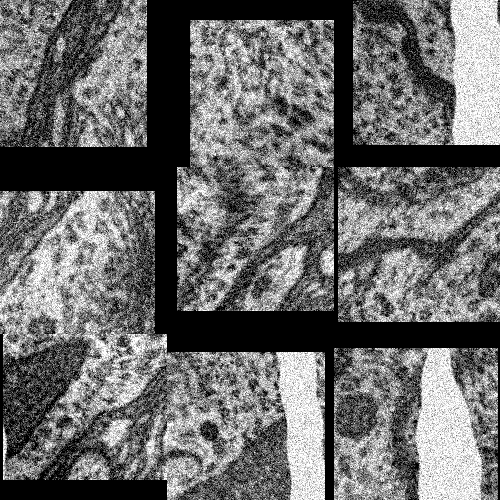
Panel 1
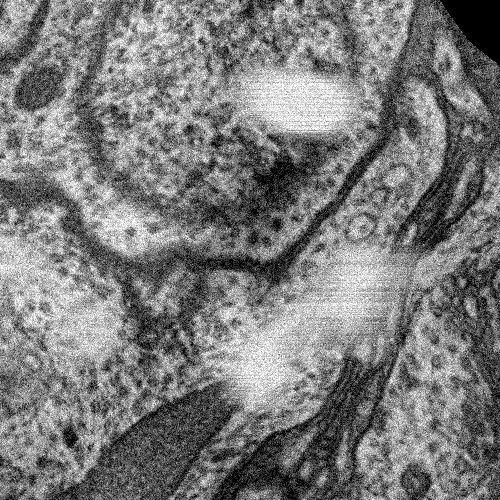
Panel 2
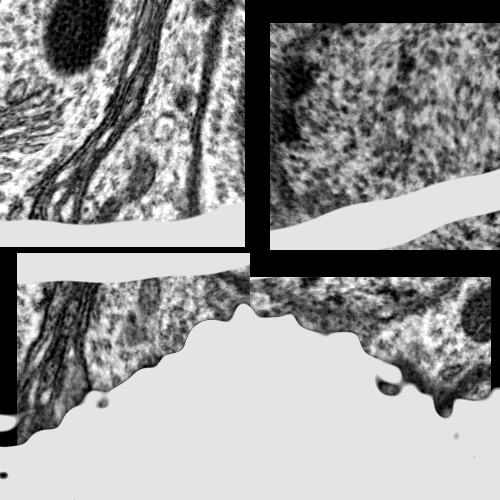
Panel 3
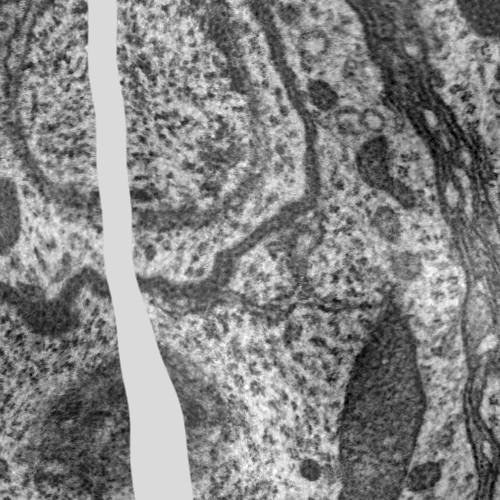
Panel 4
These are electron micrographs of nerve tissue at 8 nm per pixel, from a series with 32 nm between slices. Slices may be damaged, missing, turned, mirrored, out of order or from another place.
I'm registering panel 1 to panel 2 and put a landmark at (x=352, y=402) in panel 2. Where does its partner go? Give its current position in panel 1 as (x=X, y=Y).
(x=6, y=251)

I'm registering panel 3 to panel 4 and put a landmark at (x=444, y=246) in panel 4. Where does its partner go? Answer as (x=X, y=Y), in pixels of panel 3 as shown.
(x=102, y=308)

